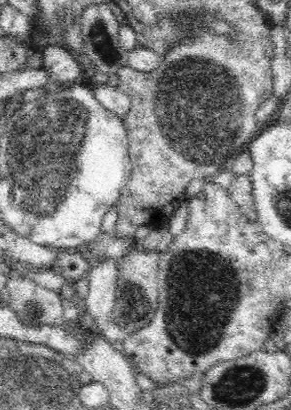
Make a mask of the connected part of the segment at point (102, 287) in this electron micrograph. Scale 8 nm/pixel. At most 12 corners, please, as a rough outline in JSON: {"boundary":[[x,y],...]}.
{"boundary":[[119,259],[91,269],[81,307],[96,333],[120,347],[127,335],[112,320]]}

